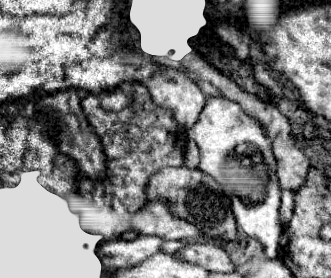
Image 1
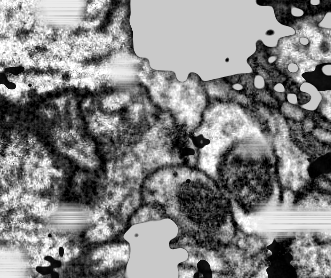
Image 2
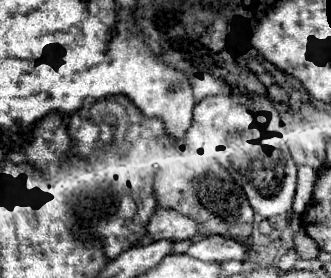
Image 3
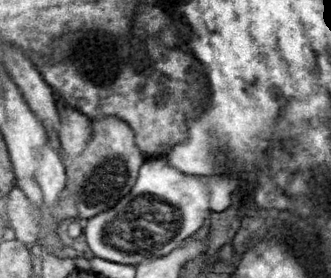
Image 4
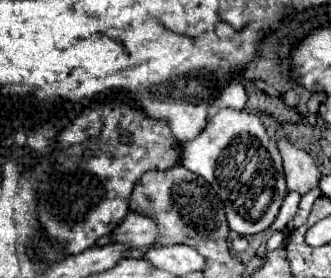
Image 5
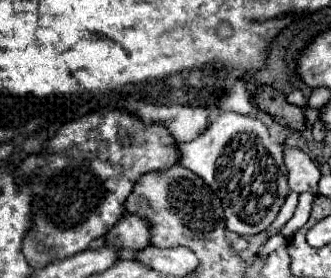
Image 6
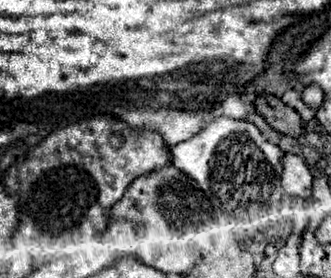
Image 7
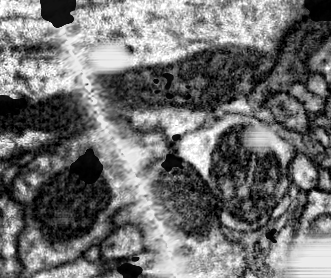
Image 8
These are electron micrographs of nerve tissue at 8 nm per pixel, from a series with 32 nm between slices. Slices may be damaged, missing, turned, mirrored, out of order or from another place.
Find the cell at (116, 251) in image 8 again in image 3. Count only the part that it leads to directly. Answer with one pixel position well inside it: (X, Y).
(167, 224)

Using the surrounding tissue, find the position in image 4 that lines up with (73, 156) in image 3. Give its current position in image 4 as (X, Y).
(152, 53)

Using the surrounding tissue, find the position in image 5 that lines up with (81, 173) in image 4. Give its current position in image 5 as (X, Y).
(185, 228)

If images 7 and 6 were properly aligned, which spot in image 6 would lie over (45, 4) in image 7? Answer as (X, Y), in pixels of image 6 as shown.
(52, 3)

